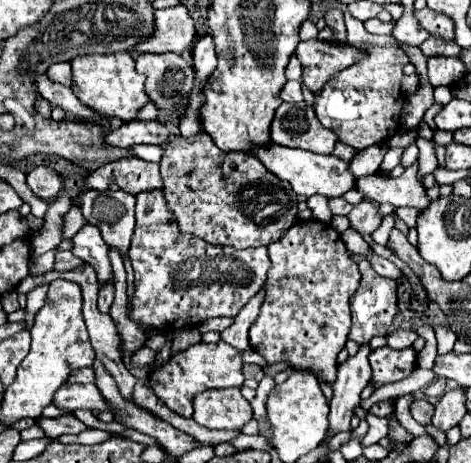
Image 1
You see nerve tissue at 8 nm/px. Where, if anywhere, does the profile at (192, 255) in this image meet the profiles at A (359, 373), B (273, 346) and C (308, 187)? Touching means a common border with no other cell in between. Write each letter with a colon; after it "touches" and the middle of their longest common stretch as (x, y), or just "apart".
A: apart
B: touches (269, 267)
C: apart

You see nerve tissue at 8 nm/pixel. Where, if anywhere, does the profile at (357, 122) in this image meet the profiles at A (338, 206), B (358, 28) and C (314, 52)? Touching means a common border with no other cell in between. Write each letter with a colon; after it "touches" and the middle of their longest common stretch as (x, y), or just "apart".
A: apart
B: touches (379, 45)
C: touches (345, 68)

